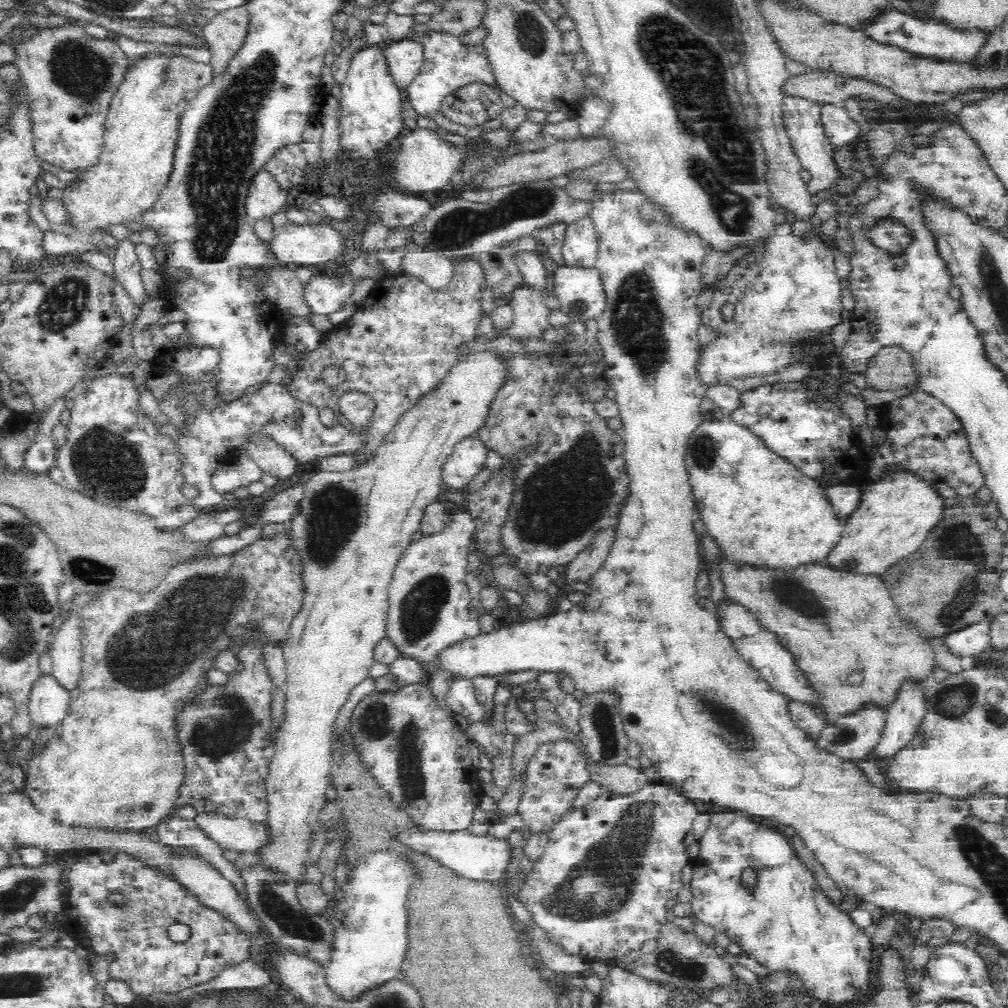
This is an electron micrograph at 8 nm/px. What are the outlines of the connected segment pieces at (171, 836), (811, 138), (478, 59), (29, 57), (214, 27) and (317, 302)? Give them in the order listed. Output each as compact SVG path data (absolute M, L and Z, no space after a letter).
M173 814L157 826L157 833L160 842L191 849L208 863L216 866L216 869L231 880L239 893L246 898L242 879L240 875L236 875L234 864L226 861L221 844L200 828L196 819L186 820Z
M794 93L785 94L782 100L783 121L787 128L790 142L799 158L801 168L812 175L806 184L810 196L816 196L820 190L827 190L840 178L838 169L832 161L833 146L828 141L821 123L821 104L808 100L807 97L796 96Z
M392 11L386 14L384 24L388 27L392 40L410 38L418 40L424 46L424 60L420 72L403 91L409 97L409 102L420 116L436 118L436 114L440 113L443 98L456 92L456 90L460 90L460 88L464 88L464 86L468 86L468 84L482 83L493 87L498 92L503 106L501 118L505 128L514 131L518 126L518 122L522 122L527 118L524 107L509 94L506 94L504 89L500 88L500 85L496 82L492 68L488 66L485 51L480 45L477 47L463 45L459 37L447 32L428 30L424 34L414 33L410 29L410 26L414 24L413 17L398 16Z
M81 25L36 29L28 38L12 38L6 32L1 42L12 46L16 88L25 102L32 127L35 155L62 170L91 170L104 152L109 108L124 80L129 59L115 37L96 38Z
M246 6L230 8L211 18L202 28L202 35L212 54L209 62L212 78L226 72L231 58L240 50L248 30L248 11Z
M356 273L335 275L332 278L326 274L313 276L305 285L305 297L308 306L314 314L327 316L340 312L350 303L350 296L358 284L358 280L368 277L360 277Z

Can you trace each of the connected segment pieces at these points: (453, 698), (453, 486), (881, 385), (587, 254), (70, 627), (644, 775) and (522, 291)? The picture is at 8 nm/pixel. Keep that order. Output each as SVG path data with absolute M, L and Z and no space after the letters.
M454 679L451 682L447 704L449 708L466 718L469 723L481 722L482 707L475 697L475 686L468 679Z
M476 436L455 444L441 470L443 484L452 491L465 493L474 476L485 467L486 447Z
M898 347L881 348L868 359L866 388L880 392L912 389L917 380L912 357Z
M587 215L567 224L566 239L561 249L563 265L575 268L593 268L598 255L597 235Z
M73 612L66 618L59 631L52 636L50 649L48 650L51 660L51 675L68 692L72 692L79 683L80 651L77 650L76 646L76 616L77 613Z
M593 765L589 769L592 781L614 793L632 793L645 788L652 781L650 772L620 766Z
M528 287L516 289L511 306L513 322L507 334L525 340L542 338L550 326L551 312L545 304L545 294Z

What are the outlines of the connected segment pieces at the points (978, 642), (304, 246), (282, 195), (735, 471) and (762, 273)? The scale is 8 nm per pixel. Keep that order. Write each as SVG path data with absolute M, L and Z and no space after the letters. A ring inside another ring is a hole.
M979 620L966 628L947 635L944 639L949 650L956 656L962 657L965 661L970 654L984 652L990 648L991 621Z
M288 222L284 226L274 227L273 233L272 240L263 245L268 247L272 255L278 259L280 266L298 268L326 263L332 259L339 260L342 242L338 231L330 224L295 225Z
M260 168L250 180L245 198L246 216L253 223L259 218L270 218L273 214L284 210L288 198L288 189L284 190L276 177Z
M726 413L720 416L720 420L700 418L699 426L692 432L690 442L687 444L685 463L689 474L689 485L693 490L693 500L696 508L699 509L698 514L705 526L712 530L710 534L716 538L718 548L724 552L723 556L732 556L732 560L748 560L748 564L768 564L770 568L782 569L796 568L796 564L816 564L816 562L826 564L827 556L841 539L844 523L834 512L827 493L816 484L816 481L808 478L799 468L796 468L779 453L774 452L758 435L752 433L750 429L744 428L743 425L736 424L736 420L732 418L731 414Z
M777 234L764 256L740 257L729 274L713 288L713 300L709 309L700 312L701 324L710 326L716 339L699 346L696 354L696 372L700 383L707 390L715 385L724 385L734 379L773 375L788 366L788 340L810 333L826 332L841 322L840 280L836 273L833 246L825 237L810 235L795 236ZM732 304L735 308L732 320L722 318L722 306Z

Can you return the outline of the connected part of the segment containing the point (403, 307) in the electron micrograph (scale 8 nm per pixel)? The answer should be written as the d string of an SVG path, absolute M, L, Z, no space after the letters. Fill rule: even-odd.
M480 256L458 257L453 261L453 272L448 285L442 289L432 289L420 278L412 277L400 272L397 275L385 274L384 278L376 281L376 286L368 293L364 301L359 305L356 314L346 323L334 326L324 334L316 350L310 351L296 370L294 379L287 390L294 399L304 404L316 407L318 412L322 408L331 408L339 420L339 424L352 428L352 423L342 415L339 402L342 395L347 392L361 392L372 396L376 408L371 418L369 428L369 443L359 452L357 461L364 461L372 456L372 453L380 446L382 438L392 430L399 416L402 416L410 406L420 400L422 394L429 392L448 372L452 364L456 364L456 356L459 356L457 348L462 343L477 339L476 328L479 321L486 314L481 306L481 294L486 284L487 274ZM328 366L338 366L346 372L346 380L336 386L327 386L322 380L322 372Z

